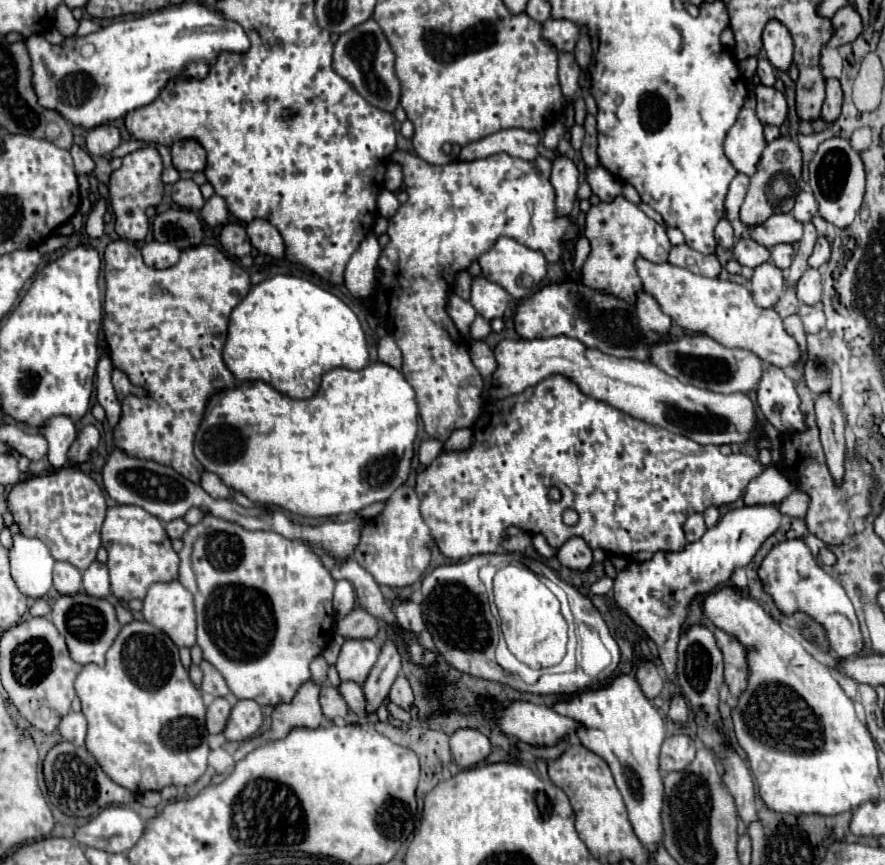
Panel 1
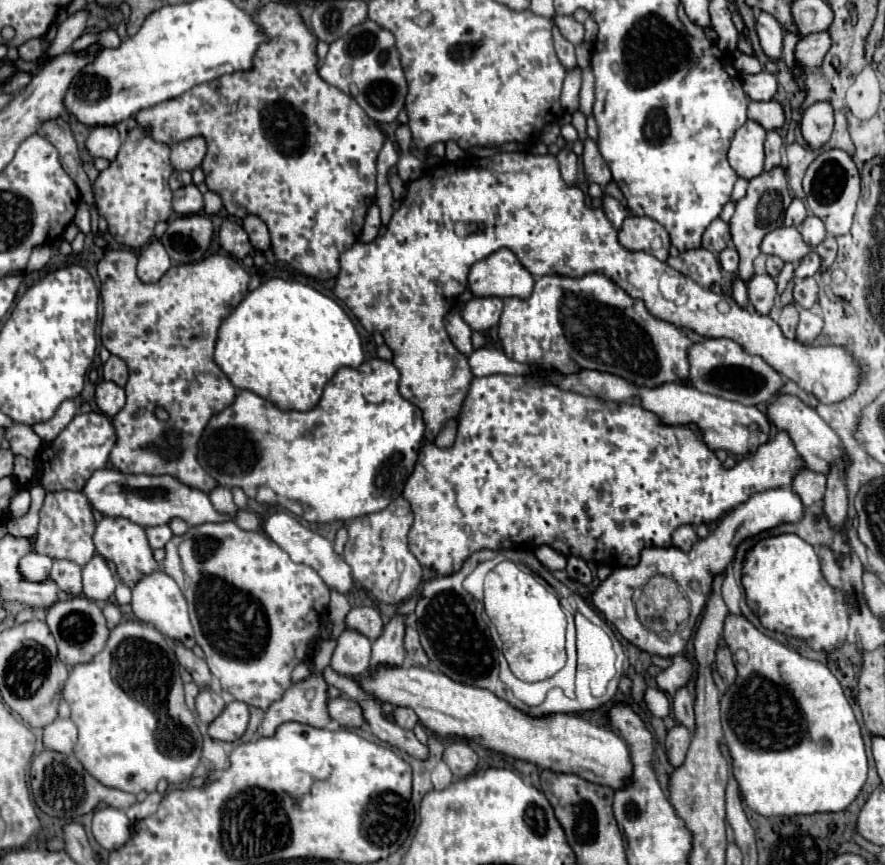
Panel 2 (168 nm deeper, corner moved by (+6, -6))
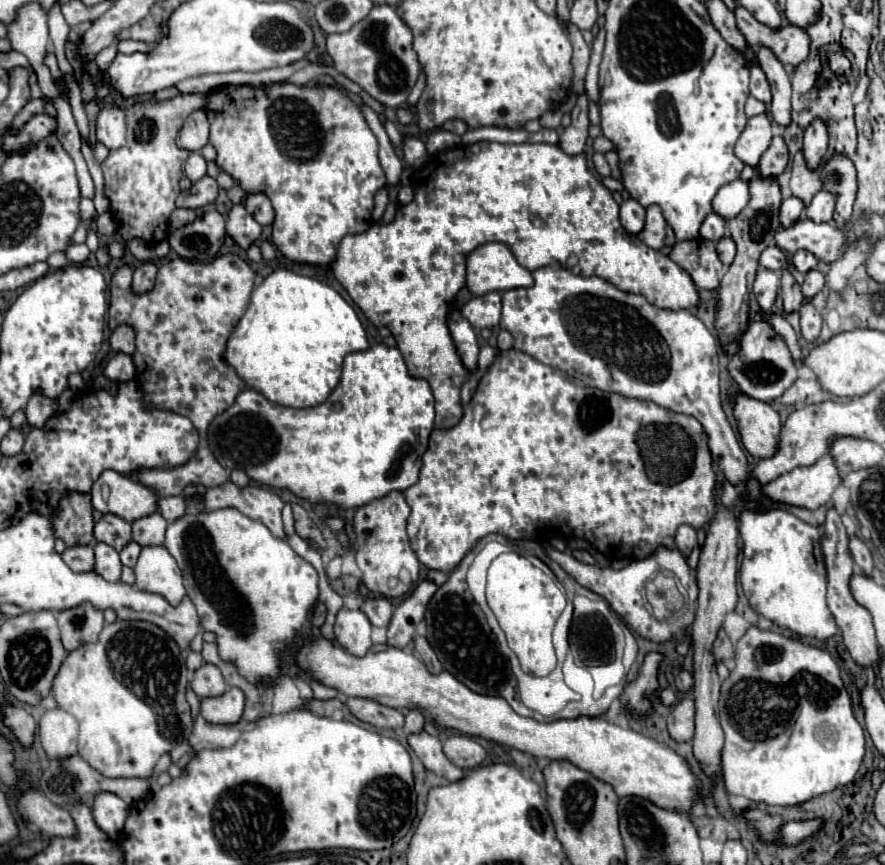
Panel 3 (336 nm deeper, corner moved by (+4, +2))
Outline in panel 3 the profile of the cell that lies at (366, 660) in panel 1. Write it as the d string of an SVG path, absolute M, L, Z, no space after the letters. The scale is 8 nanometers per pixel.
M340 608L336 614L336 622L334 622L336 642L354 656L364 656L370 650L372 646L370 628L372 624L362 610Z

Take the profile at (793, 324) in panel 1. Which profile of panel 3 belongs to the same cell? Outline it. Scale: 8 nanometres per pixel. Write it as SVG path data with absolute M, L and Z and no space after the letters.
M782 268L782 290L780 290L782 298L784 298L784 312L794 312L794 310L800 310L802 306L802 292L800 292L800 286L798 282L794 280L792 276L792 270L790 268Z

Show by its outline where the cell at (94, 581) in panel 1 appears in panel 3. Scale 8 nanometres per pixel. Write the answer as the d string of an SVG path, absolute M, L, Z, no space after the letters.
M98 542L96 544L96 572L106 578L106 580L120 580L120 572L122 572L122 562L120 562L120 556L118 552L104 544L104 542Z

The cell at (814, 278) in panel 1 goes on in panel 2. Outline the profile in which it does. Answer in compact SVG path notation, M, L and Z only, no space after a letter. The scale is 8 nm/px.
M814 278L798 280L794 286L794 302L800 308L812 308L818 300L818 284Z

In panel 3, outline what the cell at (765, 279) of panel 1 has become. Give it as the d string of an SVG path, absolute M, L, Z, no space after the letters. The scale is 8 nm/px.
M760 268L758 276L756 276L756 282L754 282L754 296L756 296L756 300L758 300L758 304L764 312L768 312L772 308L772 304L776 300L776 294L778 294L776 272Z

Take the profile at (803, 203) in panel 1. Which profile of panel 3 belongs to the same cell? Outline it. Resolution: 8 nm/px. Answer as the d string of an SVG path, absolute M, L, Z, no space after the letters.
M794 196L782 200L782 206L780 206L780 224L782 224L782 228L790 228L792 224L796 224L802 210L804 210L802 200L798 200Z

